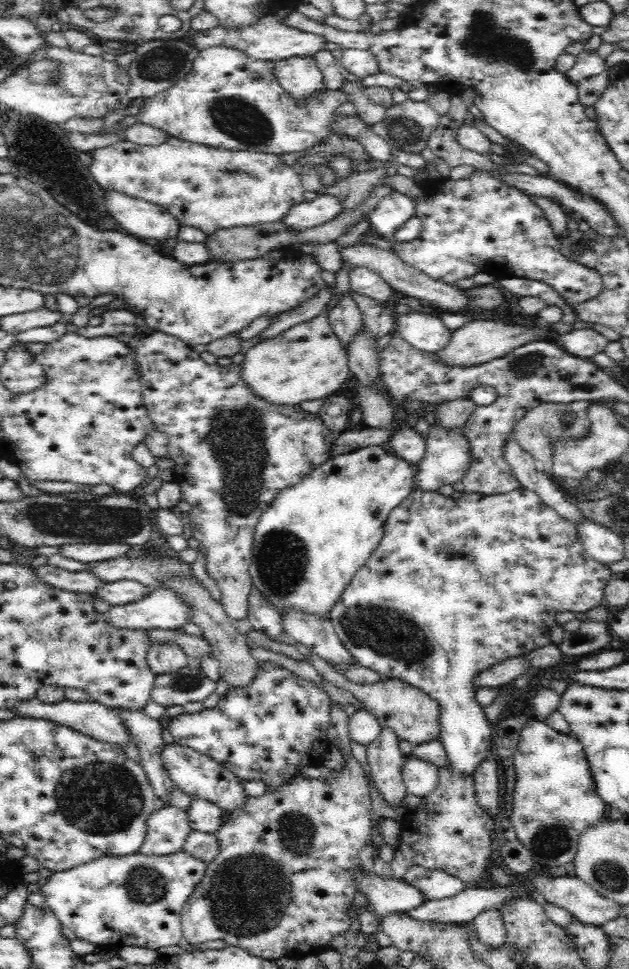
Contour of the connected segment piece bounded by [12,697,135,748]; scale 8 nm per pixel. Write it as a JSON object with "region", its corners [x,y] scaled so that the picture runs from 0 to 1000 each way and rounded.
{"region":[[[51,720],[51,722],[38,722],[38,724],[32,724],[29,729],[19,731],[24,733],[27,740],[43,740],[51,742],[67,742],[76,743],[78,745],[107,750],[121,753],[134,757],[135,760],[145,761],[149,764],[165,765],[181,770],[188,769],[197,772],[203,768],[211,768],[207,765],[207,759],[203,759],[203,754],[200,754],[200,750],[194,748],[194,742],[188,740],[188,736],[181,732],[175,732],[162,727],[149,723],[135,723],[135,724],[113,724],[111,722],[99,722],[99,724],[92,724],[92,727],[72,727],[70,724],[64,724],[64,722],[57,720]]]}

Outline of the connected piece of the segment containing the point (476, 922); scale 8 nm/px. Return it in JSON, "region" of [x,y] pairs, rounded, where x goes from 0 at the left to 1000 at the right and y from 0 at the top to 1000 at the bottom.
{"region":[[[776,938],[755,945],[747,955],[757,967],[776,978],[795,978],[804,971],[804,958],[792,938]]]}

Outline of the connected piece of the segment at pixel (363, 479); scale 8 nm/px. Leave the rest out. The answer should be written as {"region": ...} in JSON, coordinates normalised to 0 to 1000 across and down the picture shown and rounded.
{"region":[[[585,459],[525,473],[480,497],[448,506],[413,531],[405,545],[396,582],[402,608],[442,633],[475,630],[480,634],[521,637],[544,609],[603,562],[620,528],[657,507],[658,489],[653,479],[614,460]]]}

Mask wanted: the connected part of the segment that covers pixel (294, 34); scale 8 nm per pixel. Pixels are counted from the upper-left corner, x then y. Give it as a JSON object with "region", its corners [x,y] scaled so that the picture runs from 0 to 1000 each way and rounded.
{"region":[[[436,14],[410,19],[404,25],[388,27],[388,29],[359,29],[347,25],[337,31],[302,34],[297,40],[315,53],[334,50],[334,47],[355,47],[356,50],[380,52],[401,62],[431,64],[464,62],[469,58],[499,59],[502,54],[515,52],[514,47],[518,44],[514,37],[494,33],[480,33],[477,30],[445,24],[445,21],[440,21]]]}

